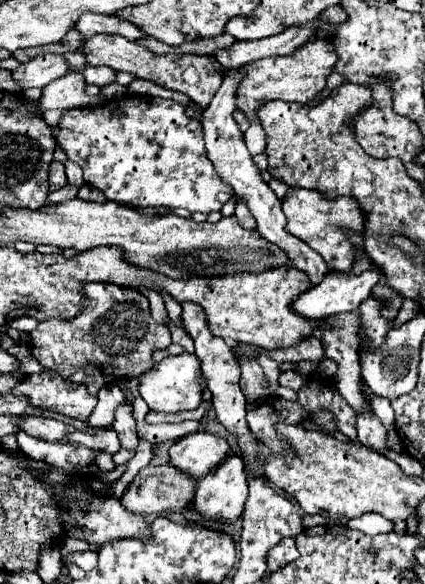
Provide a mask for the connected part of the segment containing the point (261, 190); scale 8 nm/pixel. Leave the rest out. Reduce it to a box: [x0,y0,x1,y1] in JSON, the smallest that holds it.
[203,70,327,284]

